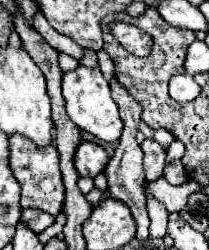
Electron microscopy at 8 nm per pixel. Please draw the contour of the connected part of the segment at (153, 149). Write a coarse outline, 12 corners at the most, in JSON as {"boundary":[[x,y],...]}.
{"boundary":[[156,140],[142,142],[146,180],[160,178],[166,160]]}

